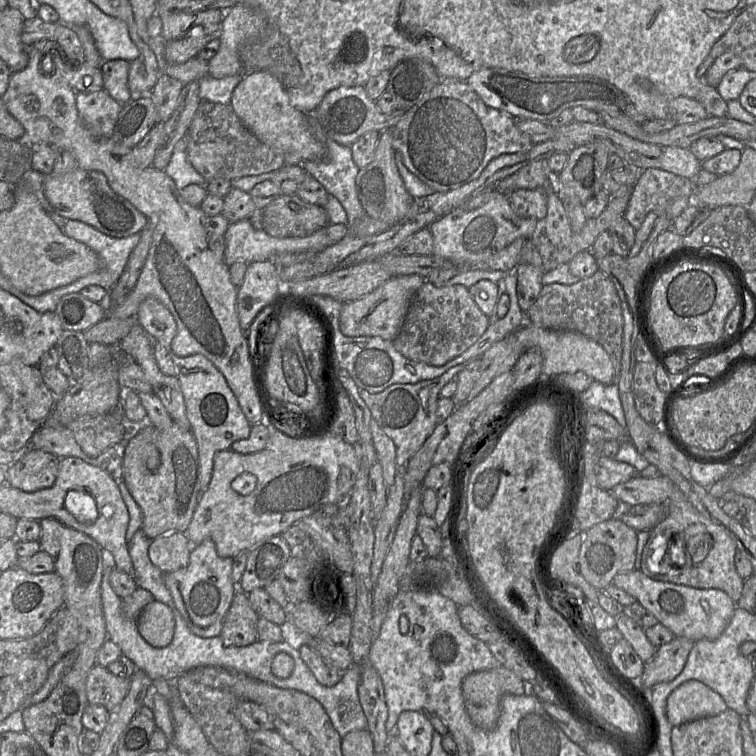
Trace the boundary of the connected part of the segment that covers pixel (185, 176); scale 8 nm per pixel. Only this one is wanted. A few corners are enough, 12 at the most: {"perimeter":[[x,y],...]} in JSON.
{"perimeter":[[188,135],[175,145],[164,172],[178,190],[206,185],[187,157]]}

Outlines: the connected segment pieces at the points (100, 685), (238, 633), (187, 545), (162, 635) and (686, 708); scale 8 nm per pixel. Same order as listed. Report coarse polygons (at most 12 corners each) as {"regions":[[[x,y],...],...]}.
{"regions":[[[95,664],[86,679],[88,704],[111,713],[130,678]],[[237,589],[220,633],[224,645],[256,642],[259,615]],[[184,532],[150,542],[148,555],[163,573],[189,562],[192,543]],[[153,600],[136,619],[139,633],[151,646],[168,646],[175,617]],[[698,680],[668,697],[672,726],[716,716],[724,699]]]}

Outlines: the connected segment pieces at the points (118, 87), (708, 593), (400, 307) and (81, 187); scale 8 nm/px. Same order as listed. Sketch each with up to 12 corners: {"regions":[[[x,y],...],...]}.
{"regions":[[[103,61],[104,90],[121,105],[133,98],[128,87],[130,64]],[[617,574],[675,637],[717,639],[736,603],[718,589]],[[393,276],[343,303],[341,332],[393,341],[425,278]],[[77,166],[44,177],[61,217],[111,237],[142,232],[143,213],[105,174]]]}

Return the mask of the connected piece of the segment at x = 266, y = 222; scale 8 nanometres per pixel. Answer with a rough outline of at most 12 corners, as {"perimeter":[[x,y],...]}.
{"perimeter":[[282,194],[262,209],[262,229],[306,237],[328,224],[324,207]]}

